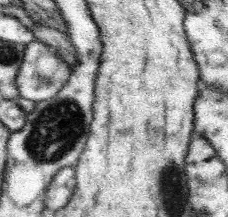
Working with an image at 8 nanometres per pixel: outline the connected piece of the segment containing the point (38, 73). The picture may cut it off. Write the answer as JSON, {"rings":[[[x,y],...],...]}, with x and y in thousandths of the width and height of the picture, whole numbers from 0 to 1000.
{"rings":[[[149,184],[110,212],[70,355],[83,442],[175,475],[241,452],[298,378],[311,304],[228,217]]]}

